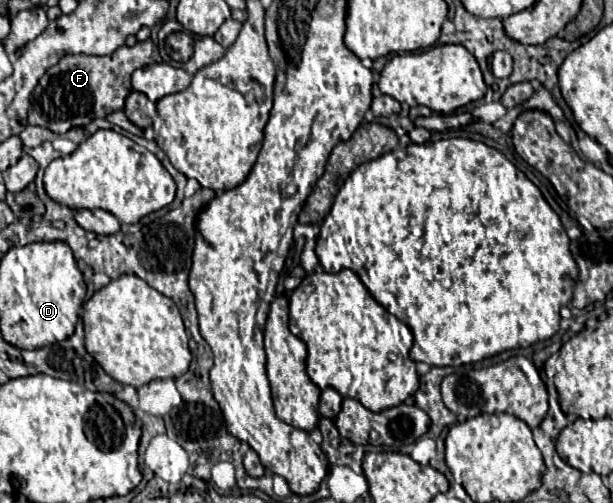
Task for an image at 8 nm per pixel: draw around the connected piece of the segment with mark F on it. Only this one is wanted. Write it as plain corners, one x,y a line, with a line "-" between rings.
145,40
135,46
121,46
111,56
63,56
35,86
29,108
29,124
49,128
55,134
65,134
75,126
87,126
95,118
105,118
115,110
123,110
125,100
131,94
131,74
137,68
153,64
157,60
155,50
157,46
153,40

